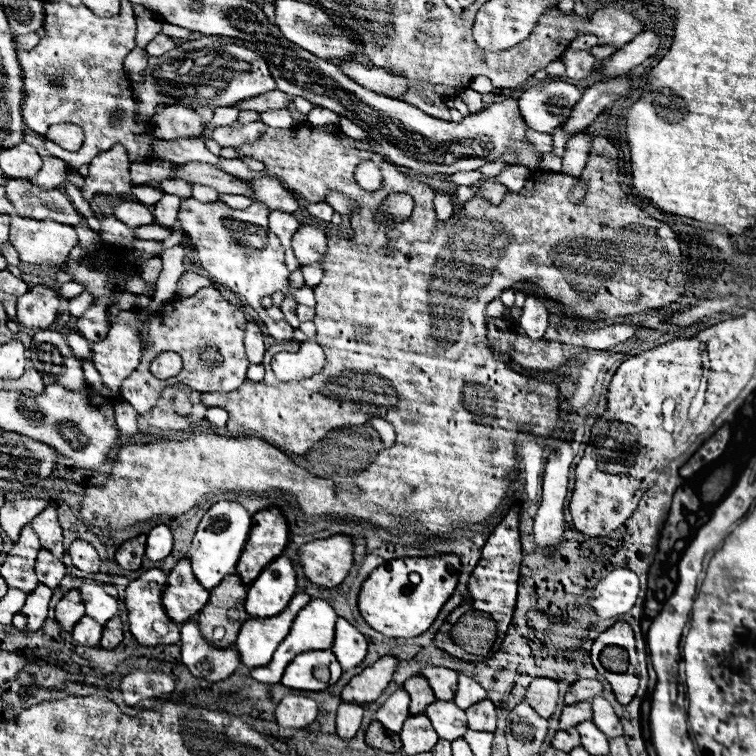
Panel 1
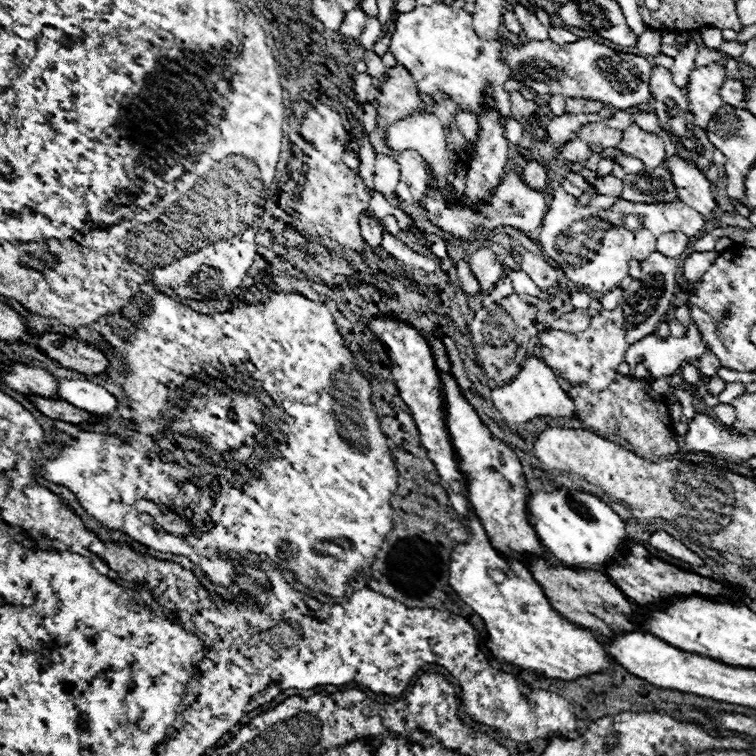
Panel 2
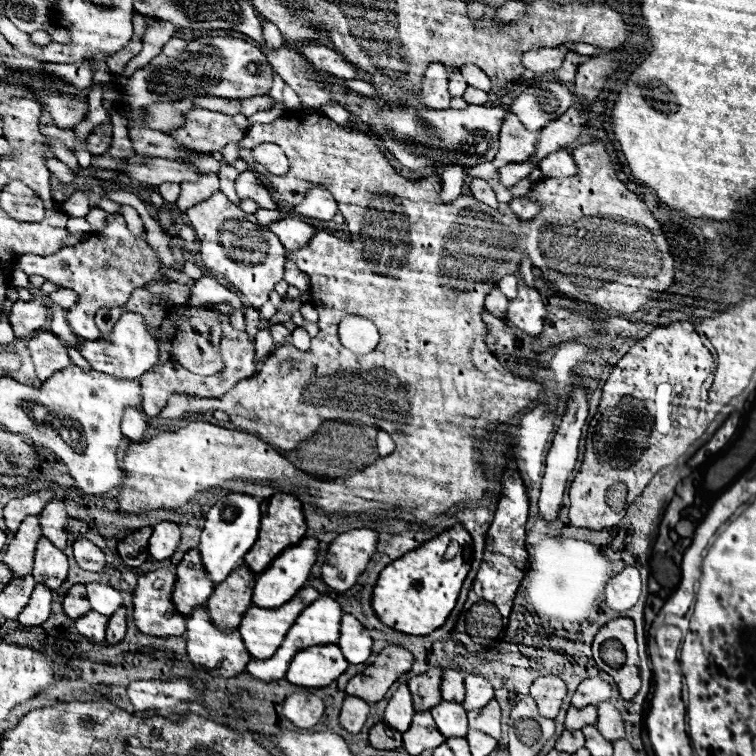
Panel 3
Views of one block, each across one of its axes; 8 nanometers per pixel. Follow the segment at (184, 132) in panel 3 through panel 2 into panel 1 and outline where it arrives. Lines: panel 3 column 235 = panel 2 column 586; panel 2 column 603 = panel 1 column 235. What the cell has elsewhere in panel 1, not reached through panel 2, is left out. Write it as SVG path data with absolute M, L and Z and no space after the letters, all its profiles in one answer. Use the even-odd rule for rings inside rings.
M252 122L252 124L232 124L232 126L218 126L212 130L210 138L220 144L222 148L236 148L246 144L248 140L256 140L262 132L266 130L266 124L262 122Z

